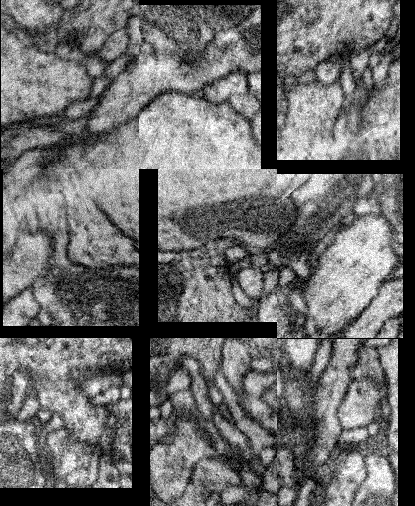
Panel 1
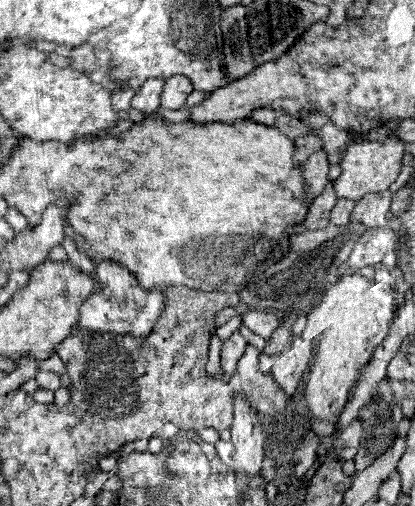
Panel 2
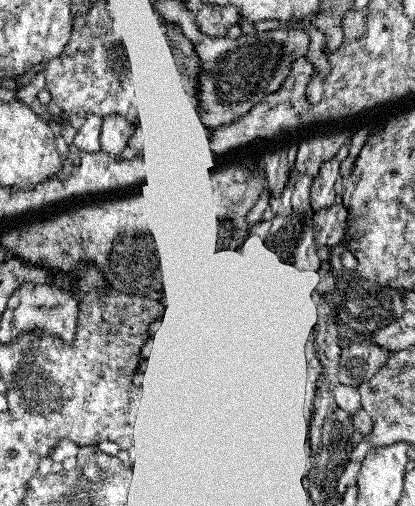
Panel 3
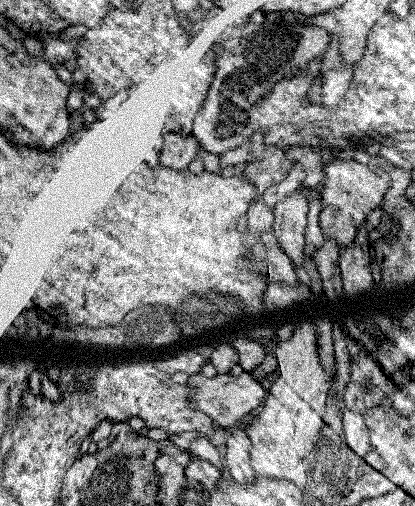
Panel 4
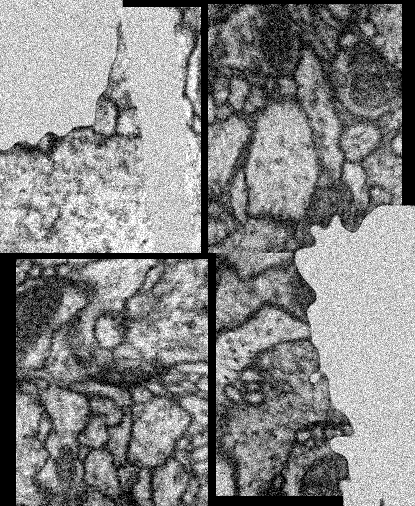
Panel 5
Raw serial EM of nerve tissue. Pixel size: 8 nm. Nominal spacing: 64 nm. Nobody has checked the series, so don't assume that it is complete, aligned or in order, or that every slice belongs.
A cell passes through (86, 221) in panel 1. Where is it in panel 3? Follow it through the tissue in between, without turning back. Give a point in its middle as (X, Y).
(56, 308)

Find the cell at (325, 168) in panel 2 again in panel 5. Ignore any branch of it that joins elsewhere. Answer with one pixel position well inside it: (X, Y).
(101, 472)

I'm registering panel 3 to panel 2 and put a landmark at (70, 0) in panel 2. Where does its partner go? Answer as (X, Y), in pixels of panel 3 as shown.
(7, 29)

